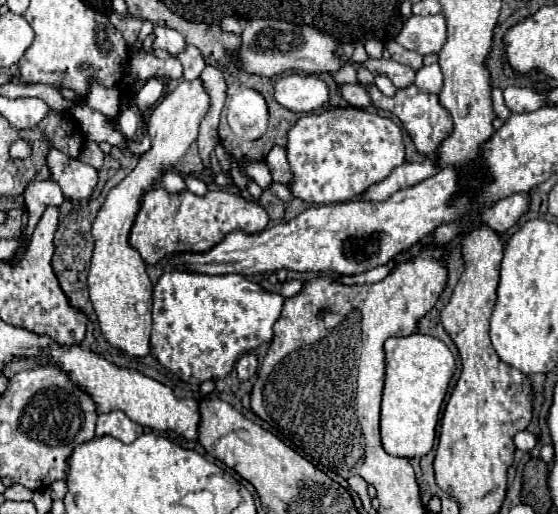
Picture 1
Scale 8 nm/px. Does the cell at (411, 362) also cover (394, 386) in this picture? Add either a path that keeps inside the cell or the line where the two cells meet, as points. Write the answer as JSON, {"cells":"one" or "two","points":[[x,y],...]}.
{"cells":"one","points":[[405,377]]}

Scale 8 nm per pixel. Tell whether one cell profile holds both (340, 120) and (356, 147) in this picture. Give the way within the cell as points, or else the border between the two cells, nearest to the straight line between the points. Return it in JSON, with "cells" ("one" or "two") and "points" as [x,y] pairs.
{"cells":"one","points":[[356,136]]}

